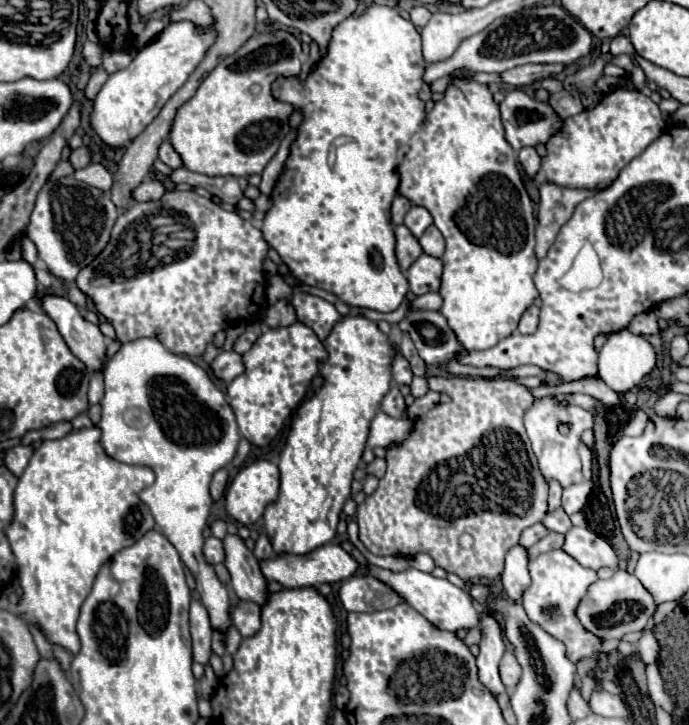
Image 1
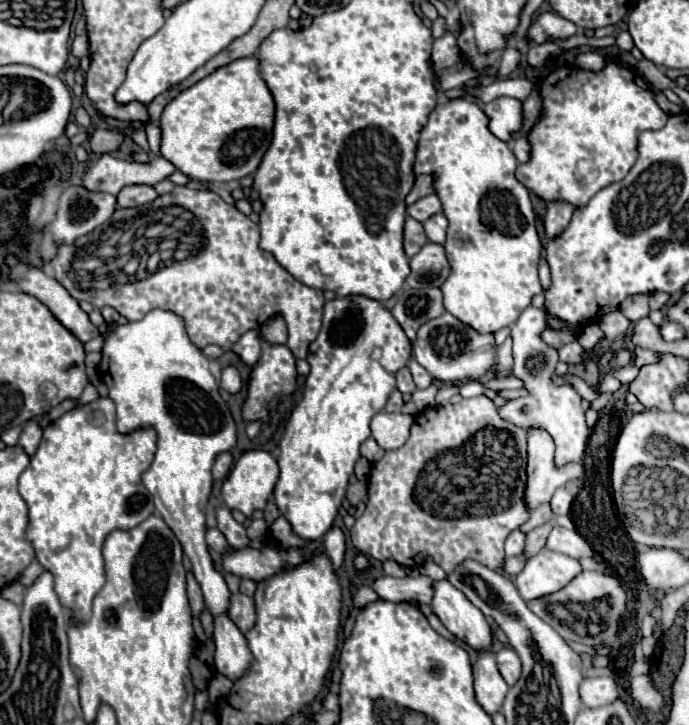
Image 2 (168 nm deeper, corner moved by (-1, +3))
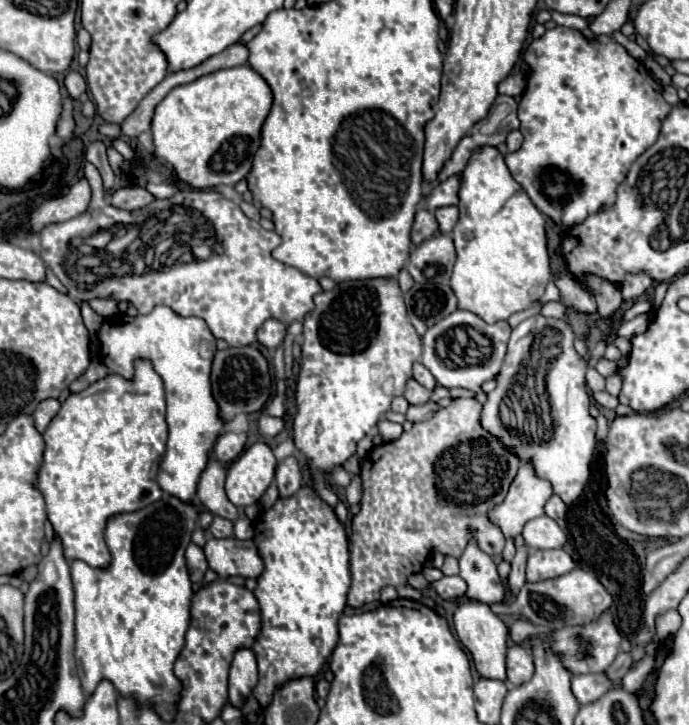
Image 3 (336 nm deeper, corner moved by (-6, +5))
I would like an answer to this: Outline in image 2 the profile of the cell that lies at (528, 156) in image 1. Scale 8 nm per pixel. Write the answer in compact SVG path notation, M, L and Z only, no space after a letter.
M525 135L513 141L513 155L519 163L525 163L529 159L529 141Z

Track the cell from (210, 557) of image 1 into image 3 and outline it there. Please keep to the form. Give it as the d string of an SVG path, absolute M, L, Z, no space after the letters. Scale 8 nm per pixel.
M214 517L212 525L210 525L210 533L212 533L216 539L228 539L228 537L234 535L234 525L232 525L228 519Z

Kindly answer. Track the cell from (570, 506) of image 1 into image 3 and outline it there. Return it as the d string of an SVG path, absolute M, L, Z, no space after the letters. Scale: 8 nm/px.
M552 495L544 509L546 509L546 515L552 517L552 519L560 519L560 517L566 515L566 503L558 495Z

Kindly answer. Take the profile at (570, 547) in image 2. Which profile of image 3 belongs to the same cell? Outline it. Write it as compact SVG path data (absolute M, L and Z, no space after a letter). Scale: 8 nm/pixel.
M546 515L526 523L522 535L530 549L562 549L568 543L568 535L554 519Z

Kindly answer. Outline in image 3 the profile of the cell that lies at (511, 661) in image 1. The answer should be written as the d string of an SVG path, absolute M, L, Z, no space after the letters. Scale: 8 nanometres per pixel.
M520 645L508 647L508 651L506 651L506 679L508 679L508 683L522 685L530 679L532 673L534 673L532 655Z

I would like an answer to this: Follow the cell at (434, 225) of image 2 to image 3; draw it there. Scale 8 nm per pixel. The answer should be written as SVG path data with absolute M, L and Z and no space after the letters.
M454 205L452 207L440 207L438 211L434 211L434 217L440 225L440 231L450 233L458 221L458 207L454 207Z

